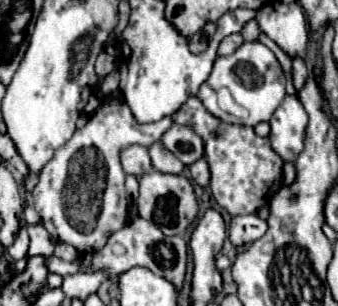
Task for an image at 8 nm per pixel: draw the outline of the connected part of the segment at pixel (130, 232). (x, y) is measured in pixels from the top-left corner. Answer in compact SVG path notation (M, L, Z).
M135 216L129 220L129 224L125 224L125 228L121 228L121 232L115 232L109 238L105 248L101 248L93 254L93 262L89 268L79 266L75 262L65 262L57 256L45 258L45 266L49 272L59 274L59 276L67 276L67 274L75 274L75 272L95 272L101 268L105 268L109 272L109 276L119 276L121 272L127 272L133 266L145 266L153 274L171 280L175 284L175 288L179 290L183 284L183 278L185 278L185 268L187 268L187 242L181 236L165 236L155 224L149 224L147 220L141 220L139 216Z

